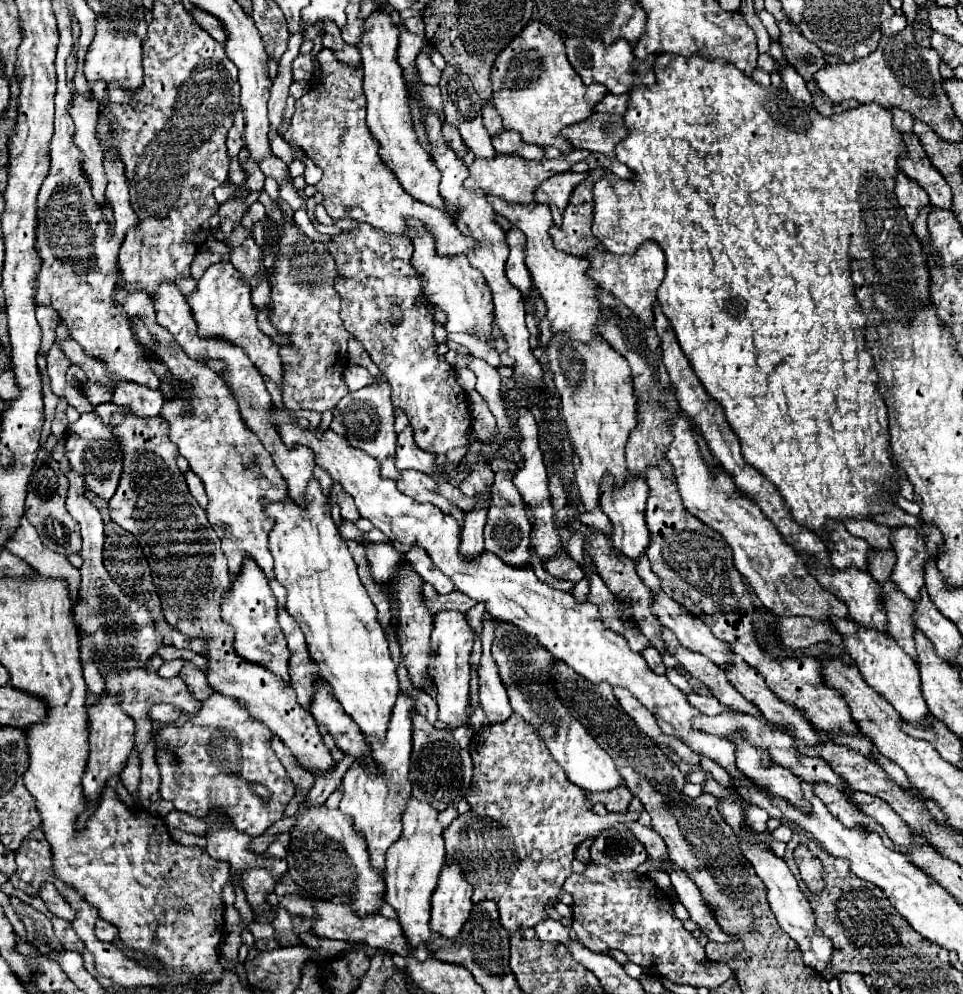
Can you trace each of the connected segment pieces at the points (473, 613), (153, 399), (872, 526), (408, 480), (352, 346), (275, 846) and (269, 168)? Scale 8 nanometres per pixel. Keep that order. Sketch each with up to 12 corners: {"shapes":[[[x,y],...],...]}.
{"shapes":[[[484,603],[466,613],[470,627],[480,635]],[[122,383],[114,403],[136,417],[160,415],[164,399],[158,389]],[[872,519],[844,521],[870,549],[890,549],[890,527]],[[402,471],[400,493],[420,503],[436,503],[444,513],[460,519],[464,513],[434,491],[436,479],[420,471]],[[354,337],[348,341],[348,361],[364,365],[378,379],[378,365]],[[280,835],[270,843],[264,855],[284,859],[288,851],[288,835]],[[276,155],[262,159],[260,171],[284,183],[288,165]]]}

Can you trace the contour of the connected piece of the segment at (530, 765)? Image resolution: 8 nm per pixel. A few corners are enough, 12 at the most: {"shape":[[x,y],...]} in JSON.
{"shape":[[518,713],[474,731],[446,861],[536,927],[596,815]]}

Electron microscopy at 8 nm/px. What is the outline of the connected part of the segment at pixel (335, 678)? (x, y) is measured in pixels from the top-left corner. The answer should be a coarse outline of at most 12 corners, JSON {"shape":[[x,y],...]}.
{"shape":[[318,481],[264,501],[286,611],[366,737],[400,691]]}

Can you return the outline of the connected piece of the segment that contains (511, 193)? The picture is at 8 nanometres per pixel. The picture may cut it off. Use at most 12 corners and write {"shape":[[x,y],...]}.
{"shape":[[520,155],[474,159],[464,185],[510,203],[572,163]]}

